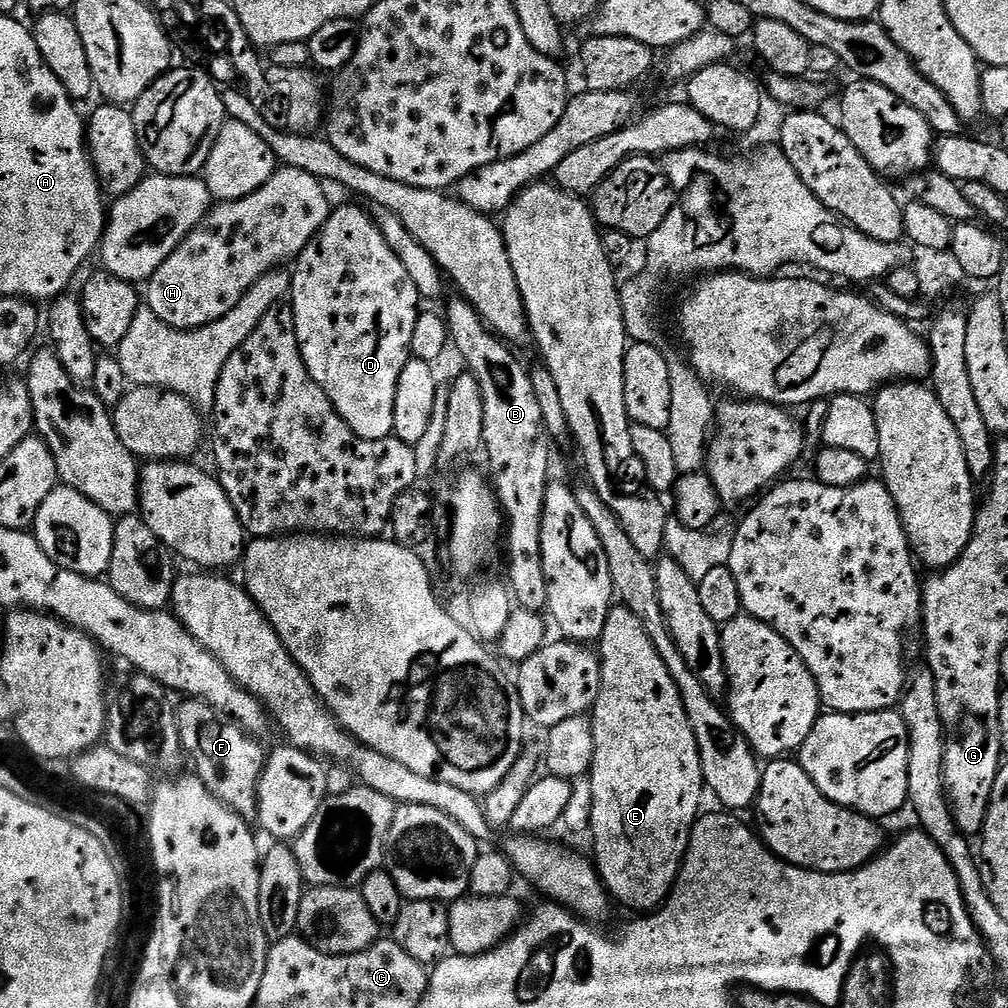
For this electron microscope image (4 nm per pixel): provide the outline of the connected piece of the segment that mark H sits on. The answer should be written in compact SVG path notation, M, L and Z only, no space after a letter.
M281 167L260 188L241 200L225 200L209 207L207 216L196 229L158 266L158 270L146 282L146 306L170 328L187 330L201 328L222 318L267 272L279 269L287 262L295 261L301 250L316 236L320 227L328 221L330 207L325 185L319 179L300 169Z

